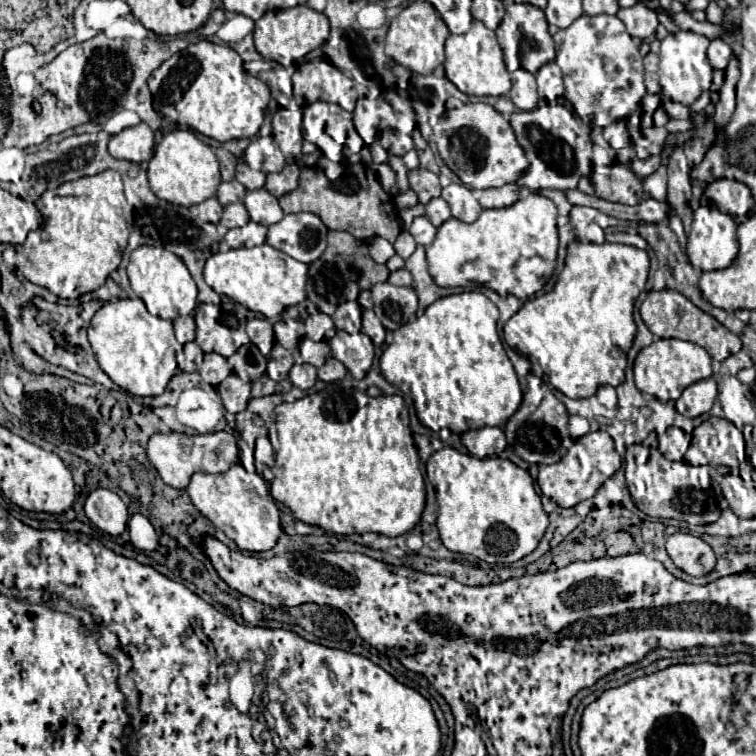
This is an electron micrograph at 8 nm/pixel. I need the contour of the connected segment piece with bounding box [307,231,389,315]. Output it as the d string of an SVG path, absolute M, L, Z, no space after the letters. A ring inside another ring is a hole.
M331 231L329 233L329 247L327 251L309 265L309 279L307 279L307 299L327 315L333 315L337 305L357 299L361 289L371 289L375 283L383 283L389 279L389 269L387 265L379 265L371 259L367 251L367 243L355 239L353 235L345 231ZM337 249L349 249L345 253L337 253Z

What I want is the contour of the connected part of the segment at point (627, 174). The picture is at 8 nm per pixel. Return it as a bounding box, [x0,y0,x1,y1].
[591,165,645,205]

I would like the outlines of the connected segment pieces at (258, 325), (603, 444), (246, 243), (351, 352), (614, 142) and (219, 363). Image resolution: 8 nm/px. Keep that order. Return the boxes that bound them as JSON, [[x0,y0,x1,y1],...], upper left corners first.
[[247,319,275,355],[537,431,621,507],[225,221,267,249],[329,331,373,381],[605,119,631,149],[199,353,231,387]]

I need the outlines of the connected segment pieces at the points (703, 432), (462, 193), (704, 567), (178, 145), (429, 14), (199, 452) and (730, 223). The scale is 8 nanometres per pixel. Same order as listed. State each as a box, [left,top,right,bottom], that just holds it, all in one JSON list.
[[684,418,745,468],[441,183,483,223],[667,533,715,577],[149,129,221,205],[385,1,449,75],[147,431,237,487],[685,205,739,271]]

